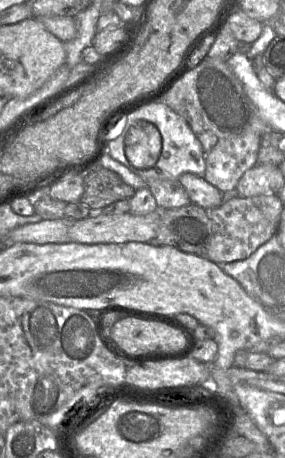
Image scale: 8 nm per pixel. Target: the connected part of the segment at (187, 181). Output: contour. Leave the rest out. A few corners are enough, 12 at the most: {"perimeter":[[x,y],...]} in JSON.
{"perimeter":[[184,173],[178,180],[193,204],[211,210],[224,194],[204,177]]}

